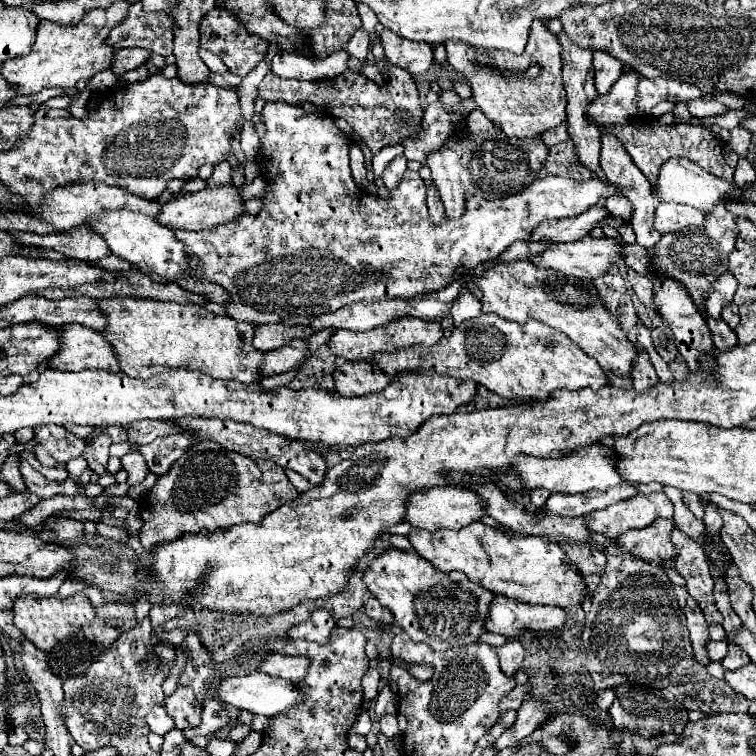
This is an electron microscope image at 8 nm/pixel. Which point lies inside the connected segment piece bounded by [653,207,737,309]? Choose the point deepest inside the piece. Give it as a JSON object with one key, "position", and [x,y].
{"position":[695,257]}

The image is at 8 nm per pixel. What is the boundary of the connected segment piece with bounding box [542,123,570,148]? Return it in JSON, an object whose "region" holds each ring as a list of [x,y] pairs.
{"region":[[[563,123],[556,128],[546,131],[542,134],[542,139],[549,148],[557,143],[561,143],[570,139],[565,125],[566,124]]]}

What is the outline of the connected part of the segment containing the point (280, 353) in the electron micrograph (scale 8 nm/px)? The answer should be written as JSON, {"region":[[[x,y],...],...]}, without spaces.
{"region":[[[303,339],[293,341],[291,345],[279,347],[277,351],[265,351],[265,359],[261,361],[261,375],[277,375],[287,373],[293,367],[301,367],[307,361],[307,343]]]}

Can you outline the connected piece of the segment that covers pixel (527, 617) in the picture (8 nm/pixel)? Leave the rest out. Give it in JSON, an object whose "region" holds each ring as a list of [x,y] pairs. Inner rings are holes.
{"region":[[[495,595],[489,605],[489,619],[485,629],[491,633],[515,637],[525,629],[551,631],[565,623],[565,611],[551,605],[531,605],[517,599],[505,599],[505,595]]]}

